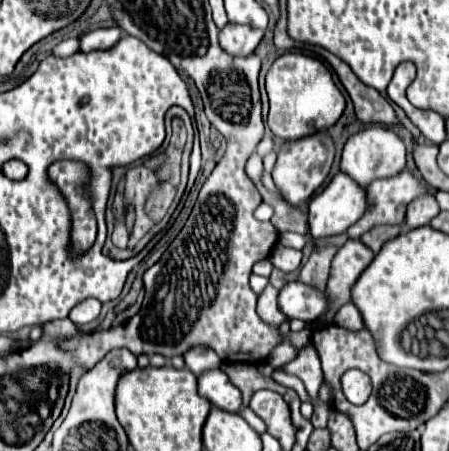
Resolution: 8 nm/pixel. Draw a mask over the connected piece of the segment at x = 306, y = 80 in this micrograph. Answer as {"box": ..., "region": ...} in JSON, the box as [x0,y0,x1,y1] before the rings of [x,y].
{"box":[267,53,345,141],"region":[[[285,53],[271,65],[267,73],[267,95],[267,125],[275,137],[285,141],[295,141],[333,127],[345,109],[345,97],[333,83],[329,69],[319,59],[303,53]]]}

